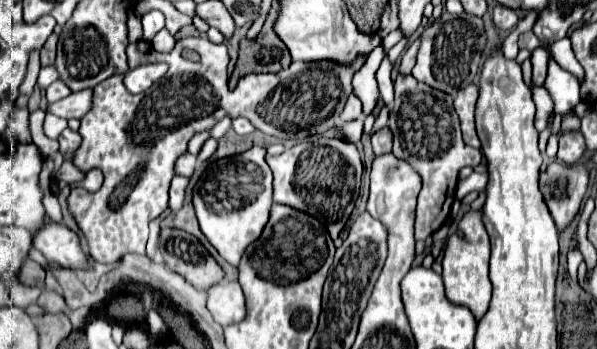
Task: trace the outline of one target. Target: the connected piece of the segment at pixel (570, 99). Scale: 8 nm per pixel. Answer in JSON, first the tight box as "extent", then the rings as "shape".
{"extent":[545,54,581,130],"shape":[[[550,54],[550,61],[547,70],[547,80],[545,88],[553,98],[553,112],[555,114],[565,114],[561,130],[579,130],[579,118],[571,114],[571,108],[581,100],[579,94],[579,84],[573,74],[561,68]]]}

